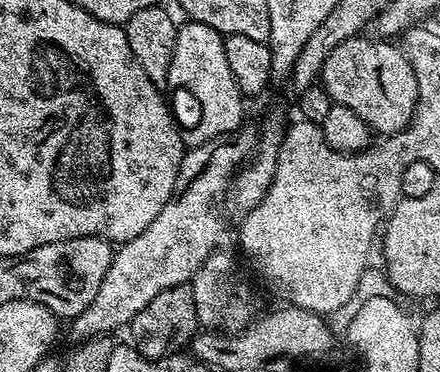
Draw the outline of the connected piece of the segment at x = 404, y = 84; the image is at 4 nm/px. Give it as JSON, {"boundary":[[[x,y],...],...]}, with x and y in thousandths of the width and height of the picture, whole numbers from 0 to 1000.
{"boundary":[[[811,94],[768,116],[736,161],[723,218],[761,280],[795,288],[795,298],[823,317],[848,360],[911,358],[936,333],[936,312],[945,306],[950,212],[927,167],[925,142],[907,118],[839,99]]]}

